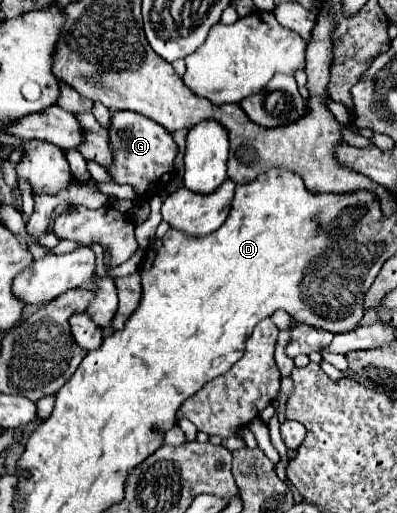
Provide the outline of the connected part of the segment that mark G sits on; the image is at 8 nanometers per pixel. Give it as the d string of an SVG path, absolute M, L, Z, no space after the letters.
M129 110L113 112L109 142L109 148L113 148L113 164L107 168L107 172L113 182L133 186L139 198L149 198L151 194L161 192L171 182L177 144L171 134L157 122Z

